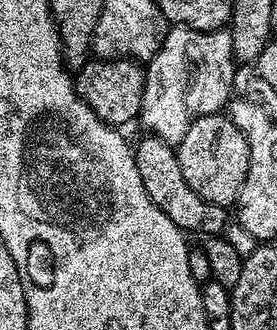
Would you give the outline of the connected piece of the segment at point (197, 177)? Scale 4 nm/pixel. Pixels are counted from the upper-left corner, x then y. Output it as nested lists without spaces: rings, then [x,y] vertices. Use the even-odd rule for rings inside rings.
[[[228,115],[200,116],[198,120],[191,122],[187,134],[183,134],[183,138],[175,146],[175,155],[187,186],[191,186],[191,190],[195,190],[199,198],[226,210],[236,205],[247,178],[249,151],[243,130],[239,130],[239,126],[235,126]]]

